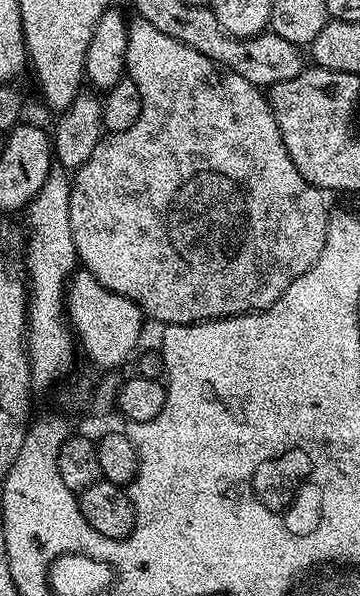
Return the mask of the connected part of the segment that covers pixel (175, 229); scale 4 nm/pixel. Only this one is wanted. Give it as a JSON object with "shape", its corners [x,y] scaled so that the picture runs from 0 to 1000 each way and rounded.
{"shape":[[[381,29],[358,39],[353,55],[353,102],[347,116],[353,131],[386,143],[386,163],[397,163],[397,183],[386,190],[386,203],[350,220],[319,220],[294,225],[264,243],[264,257],[231,270],[231,277],[200,289],[194,317],[194,381],[206,401],[211,433],[233,453],[256,458],[303,488],[361,502],[389,515],[406,530],[414,529],[444,545],[486,542],[572,542],[581,535],[628,535],[644,529],[689,529],[694,522],[736,522],[819,471],[819,465],[842,465],[875,445],[886,424],[897,424],[897,411],[908,404],[917,349],[903,349],[906,322],[864,310],[819,284],[819,270],[797,257],[786,243],[786,230],[775,223],[775,210],[764,210],[764,196],[747,181],[739,154],[722,146],[697,143],[697,136],[675,136],[664,122],[628,119],[606,107],[589,106],[564,89],[486,69],[486,62],[464,62],[464,55],[442,55],[419,35]]]}

